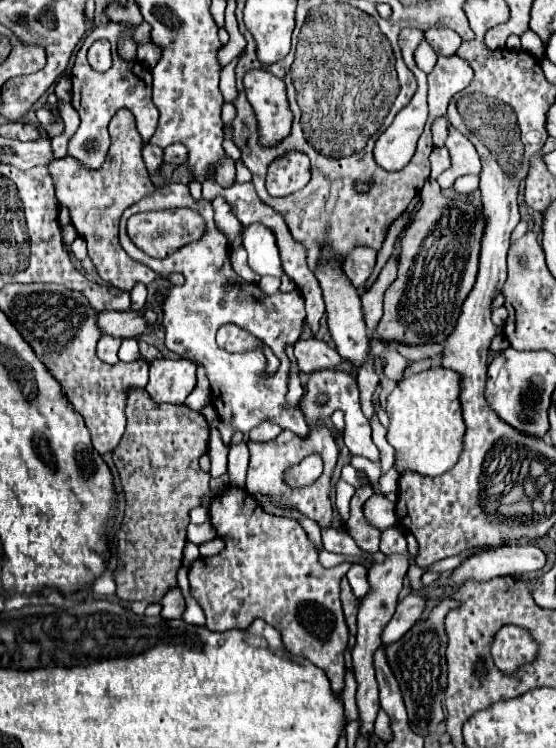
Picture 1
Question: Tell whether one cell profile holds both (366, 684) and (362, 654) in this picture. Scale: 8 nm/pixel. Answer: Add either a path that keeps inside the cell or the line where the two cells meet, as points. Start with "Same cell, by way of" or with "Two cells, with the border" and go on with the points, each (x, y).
Same cell, by way of (362, 668)

